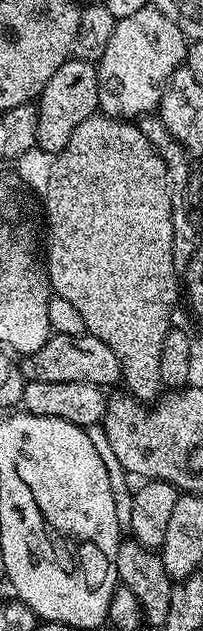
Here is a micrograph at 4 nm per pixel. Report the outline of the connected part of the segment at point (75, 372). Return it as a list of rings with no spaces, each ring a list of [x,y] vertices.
[[[90,334],[53,335],[45,343],[29,350],[25,359],[19,360],[20,371],[29,383],[34,381],[86,381],[95,387],[111,388],[111,383],[119,384],[120,362],[114,357],[114,349],[106,345],[106,341],[98,341],[98,337]]]

